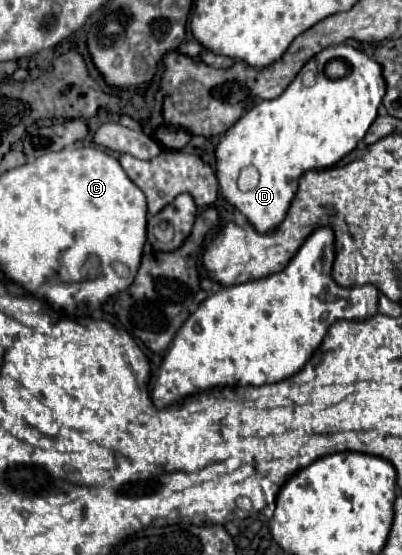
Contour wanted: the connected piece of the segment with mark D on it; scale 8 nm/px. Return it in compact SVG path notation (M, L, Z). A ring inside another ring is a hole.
M331 45L315 55L307 69L313 69L313 65L319 73L311 87L301 83L303 73L299 73L279 97L251 107L223 135L215 149L214 170L221 195L237 207L259 233L267 233L283 221L297 193L297 181L305 171L331 167L357 147L375 121L385 95L379 63L359 49ZM339 59L345 63L345 77L329 79L325 65Z

